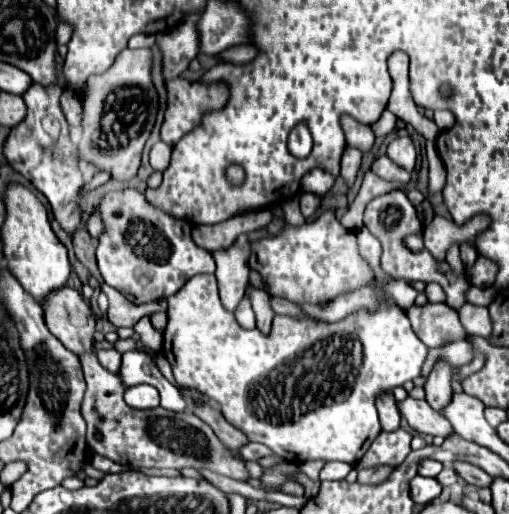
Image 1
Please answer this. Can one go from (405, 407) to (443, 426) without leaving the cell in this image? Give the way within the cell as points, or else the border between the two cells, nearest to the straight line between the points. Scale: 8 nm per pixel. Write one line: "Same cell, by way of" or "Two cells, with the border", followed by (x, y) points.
Same cell, by way of (413, 415)

